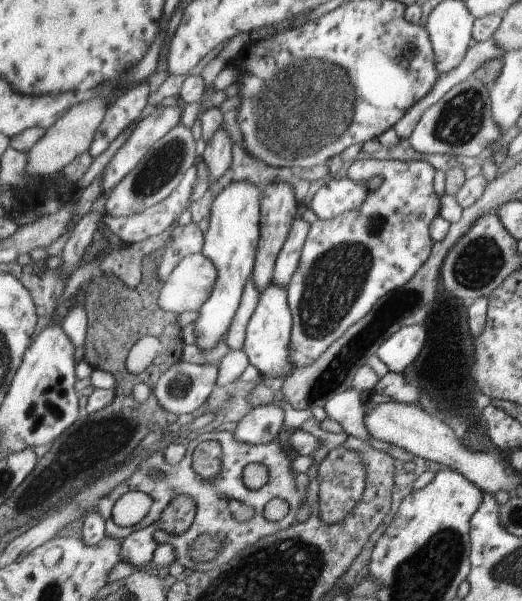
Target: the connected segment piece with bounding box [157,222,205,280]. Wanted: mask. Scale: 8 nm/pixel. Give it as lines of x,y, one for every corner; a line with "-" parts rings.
197,224
178,226
165,242
164,253
158,267
158,276
167,280
169,274
185,256
200,253
203,249
204,235

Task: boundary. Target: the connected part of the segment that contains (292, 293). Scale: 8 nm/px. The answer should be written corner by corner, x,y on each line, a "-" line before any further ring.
361,155
355,161
352,162
348,168
347,176
355,181
369,181
372,177
380,177
381,185
375,190
368,193
366,200
360,204
359,208
355,211
346,211
338,216
332,217
331,219
320,220
316,219
309,226
309,233
307,234
301,257
299,260
298,268
296,272
290,278
290,282
287,284
287,301
293,323
291,326
291,335
288,343
288,356
291,360
291,365
294,369
308,366
312,364
324,351
335,341
340,338
341,334
344,334
350,326
355,322
358,322
361,318
366,316
366,313
372,308
372,305
388,292
393,291
398,286
406,285
407,282
414,276
414,273
427,261
430,256
431,248
433,247
434,241
429,233
431,222
439,214
441,207
441,198
437,195
437,192
433,187
433,180
436,174
436,169
426,161
400,161
400,160
379,160
372,159

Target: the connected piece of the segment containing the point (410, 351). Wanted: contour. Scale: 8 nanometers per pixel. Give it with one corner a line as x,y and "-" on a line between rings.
424,324
400,327
377,348
377,355
393,373
403,373
424,346

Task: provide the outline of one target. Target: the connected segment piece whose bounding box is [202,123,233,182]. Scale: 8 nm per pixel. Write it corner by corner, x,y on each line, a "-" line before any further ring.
221,126
207,142
202,158
210,171
211,182
219,179
231,165
232,139
229,132

